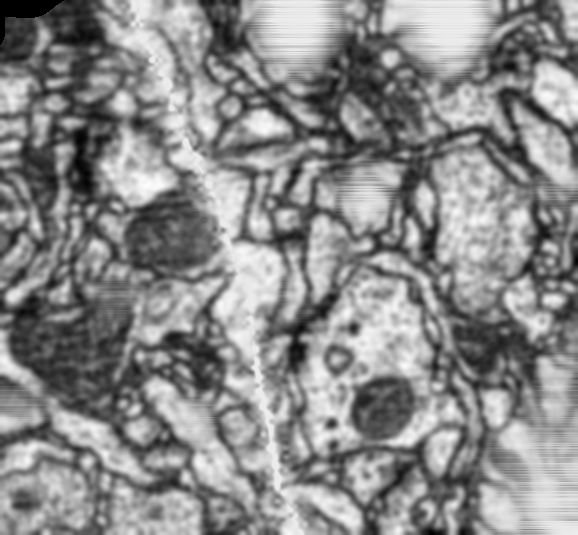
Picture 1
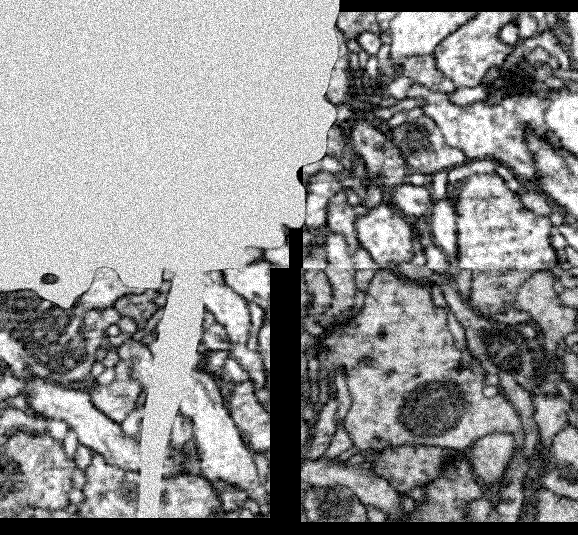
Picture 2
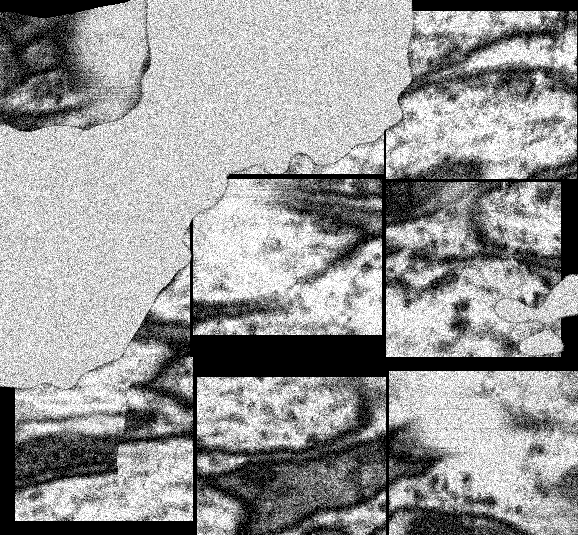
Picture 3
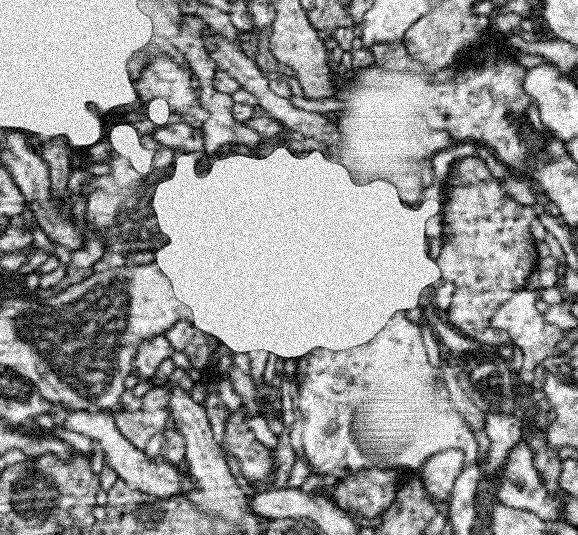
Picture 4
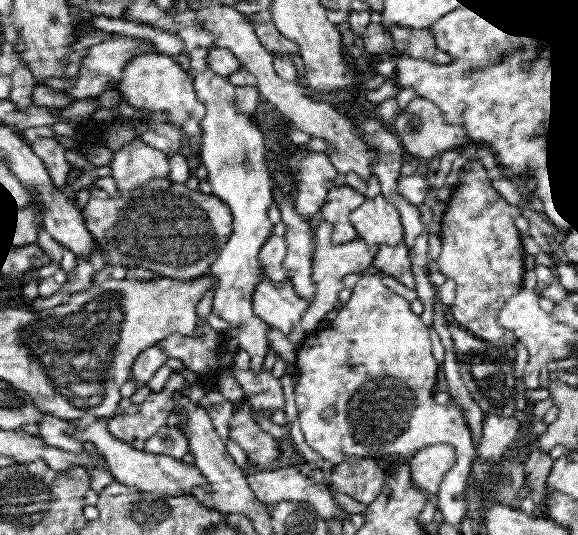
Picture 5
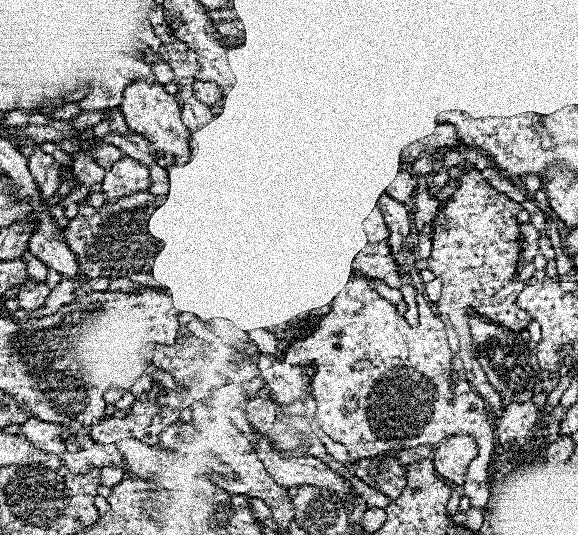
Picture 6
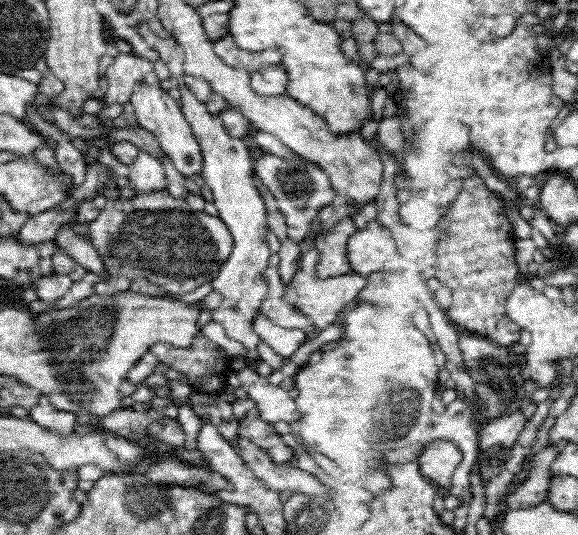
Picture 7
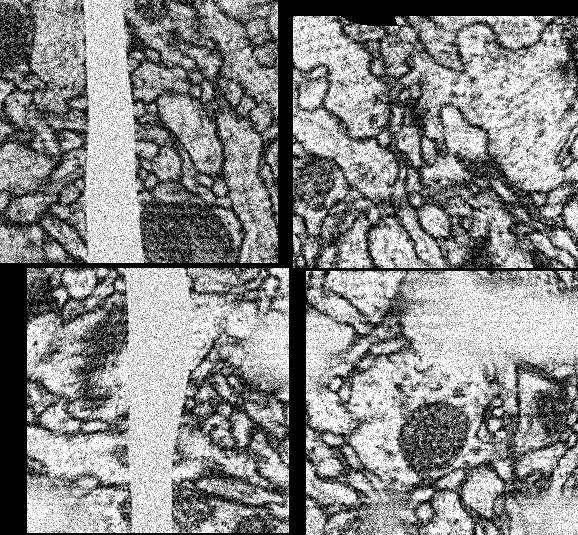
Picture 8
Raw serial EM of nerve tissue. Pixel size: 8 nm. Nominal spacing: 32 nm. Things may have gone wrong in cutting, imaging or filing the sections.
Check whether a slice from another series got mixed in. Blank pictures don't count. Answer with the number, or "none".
3

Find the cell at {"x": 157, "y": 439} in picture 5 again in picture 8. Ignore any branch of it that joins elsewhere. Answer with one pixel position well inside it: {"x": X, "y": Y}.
{"x": 219, "y": 427}

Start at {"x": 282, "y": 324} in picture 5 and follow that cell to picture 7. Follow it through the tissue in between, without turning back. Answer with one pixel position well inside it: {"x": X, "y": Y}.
{"x": 285, "y": 342}

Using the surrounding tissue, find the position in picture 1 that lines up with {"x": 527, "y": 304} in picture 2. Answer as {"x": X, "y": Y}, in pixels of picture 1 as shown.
{"x": 507, "y": 306}

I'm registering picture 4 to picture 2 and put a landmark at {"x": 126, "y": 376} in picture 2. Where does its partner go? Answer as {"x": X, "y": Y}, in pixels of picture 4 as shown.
{"x": 153, "y": 406}

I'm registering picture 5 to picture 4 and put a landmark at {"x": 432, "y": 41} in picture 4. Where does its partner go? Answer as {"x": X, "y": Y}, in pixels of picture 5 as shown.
{"x": 467, "y": 34}

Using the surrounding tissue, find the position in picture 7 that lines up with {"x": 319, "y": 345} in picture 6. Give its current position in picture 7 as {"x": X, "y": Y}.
{"x": 327, "y": 366}

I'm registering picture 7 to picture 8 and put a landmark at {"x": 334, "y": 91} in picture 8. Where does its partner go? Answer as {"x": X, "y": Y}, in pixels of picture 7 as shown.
{"x": 297, "y": 76}

